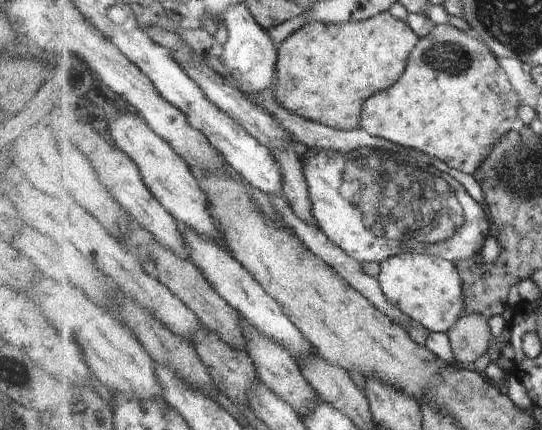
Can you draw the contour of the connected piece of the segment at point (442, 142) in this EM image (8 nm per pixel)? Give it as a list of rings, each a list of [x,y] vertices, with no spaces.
[[[447,22],[435,25],[428,35],[421,37],[400,82],[389,90],[379,92],[365,104],[362,128],[373,136],[436,156],[448,166],[474,175],[493,154],[493,148],[509,132],[513,132],[514,122],[521,115],[519,108],[523,104],[524,97],[517,92],[490,46],[478,35]]]

